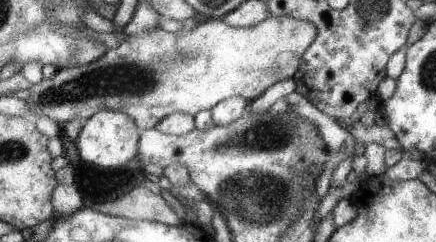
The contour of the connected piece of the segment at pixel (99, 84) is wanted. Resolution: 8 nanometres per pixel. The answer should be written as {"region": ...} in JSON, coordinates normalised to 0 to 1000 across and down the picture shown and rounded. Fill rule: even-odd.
{"region":[[[615,66],[603,79],[596,95],[573,112],[525,112],[521,95],[511,95],[505,79],[475,74],[475,87],[452,99],[443,120],[420,116],[406,136],[392,136],[367,116],[346,120],[337,136],[314,136],[314,145],[289,145],[287,161],[259,194],[259,202],[245,202],[245,219],[236,236],[227,240],[222,252],[209,252],[200,269],[186,269],[181,277],[163,281],[140,281],[133,285],[124,310],[117,310],[110,326],[96,322],[89,343],[71,351],[67,368],[67,393],[57,409],[57,434],[62,434],[62,471],[87,492],[92,483],[106,483],[117,492],[131,521],[144,521],[154,500],[167,492],[190,492],[200,496],[204,483],[216,479],[220,463],[232,455],[259,455],[273,467],[289,471],[291,483],[307,504],[310,521],[319,533],[335,537],[337,529],[351,529],[351,517],[360,517],[365,500],[374,496],[374,483],[383,483],[399,463],[429,467],[431,475],[445,475],[463,455],[479,455],[489,434],[521,409],[525,401],[553,401],[567,426],[585,413],[592,397],[601,393],[608,372],[640,339],[644,331],[658,331],[670,322],[683,289],[683,273],[690,264],[693,223],[711,198],[713,178],[720,169],[722,153],[729,145],[729,124],[722,120],[722,103],[709,87],[693,87],[686,79],[674,79],[661,66],[633,70]]]}

